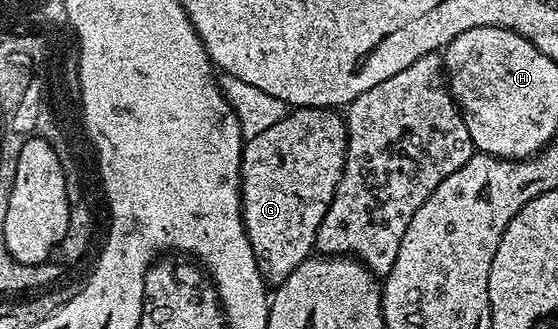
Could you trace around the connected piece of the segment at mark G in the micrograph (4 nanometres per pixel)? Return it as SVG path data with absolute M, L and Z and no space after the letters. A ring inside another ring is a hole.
M293 108L263 135L245 140L240 164L240 210L244 212L244 230L250 239L254 259L265 285L275 287L296 270L316 249L318 227L334 199L334 191L344 174L344 156L348 146L348 126L343 116L331 109Z

